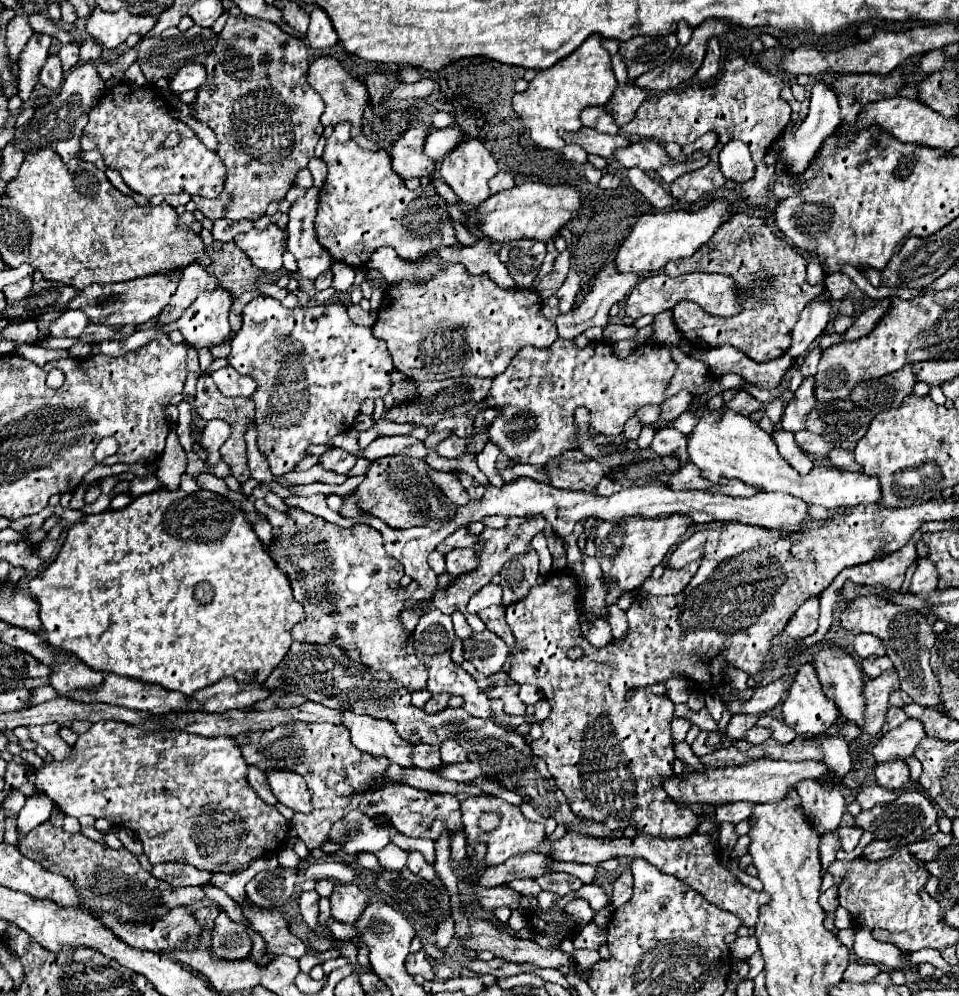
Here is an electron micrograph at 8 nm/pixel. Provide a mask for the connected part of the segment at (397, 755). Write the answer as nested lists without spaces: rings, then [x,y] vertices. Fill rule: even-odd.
[[[343,711],[343,721],[351,733],[353,745],[363,753],[373,757],[387,757],[391,763],[401,767],[413,767],[411,745],[397,735],[393,723],[367,715],[355,715],[351,711]]]

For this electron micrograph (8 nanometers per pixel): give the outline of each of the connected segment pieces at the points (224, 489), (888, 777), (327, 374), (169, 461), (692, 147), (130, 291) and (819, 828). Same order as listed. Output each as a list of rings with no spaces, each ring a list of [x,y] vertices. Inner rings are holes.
[[[203,473],[195,477],[199,486],[205,490],[213,491],[214,493],[220,494],[234,503],[238,503],[238,500],[242,503],[249,498],[246,495],[238,491],[230,490],[225,484],[224,480],[218,478],[209,473]]]
[[[887,761],[887,763],[879,763],[875,767],[875,777],[877,783],[885,789],[901,789],[903,785],[907,785],[909,779],[909,767],[905,765],[905,761]]]
[[[259,295],[255,297],[253,301],[249,301],[243,309],[243,327],[235,333],[233,341],[231,341],[231,353],[227,357],[229,365],[233,365],[237,369],[237,373],[241,375],[247,375],[251,379],[255,379],[255,383],[259,385],[257,387],[257,393],[251,397],[255,401],[255,407],[257,407],[257,415],[255,415],[255,427],[257,427],[257,447],[259,451],[267,457],[269,461],[269,469],[275,477],[283,475],[283,473],[289,473],[293,471],[293,467],[305,457],[305,449],[309,445],[325,445],[329,443],[337,433],[345,433],[345,429],[351,429],[351,425],[355,423],[357,415],[359,415],[359,407],[365,399],[377,399],[377,397],[385,397],[389,393],[389,387],[391,387],[391,371],[395,369],[393,367],[393,361],[391,361],[391,355],[387,351],[387,345],[385,341],[381,339],[375,339],[373,333],[371,333],[371,327],[359,327],[355,325],[349,315],[347,315],[347,307],[343,303],[327,303],[327,305],[317,305],[317,307],[297,307],[297,309],[287,309],[283,307],[277,299],[273,297],[265,297],[265,295]]]
[[[169,433],[169,437],[167,437],[167,447],[165,447],[165,453],[163,453],[163,457],[161,457],[159,465],[157,465],[155,477],[159,479],[159,483],[163,483],[163,487],[165,487],[165,489],[169,489],[169,491],[177,491],[177,489],[179,489],[181,475],[185,473],[185,467],[187,467],[187,455],[185,455],[183,447],[179,445],[177,435],[175,435],[175,439],[173,439],[173,437],[171,437],[171,433]]]
[[[708,132],[696,140],[694,143],[685,145],[682,151],[686,155],[690,155],[696,151],[704,151],[708,153],[715,147],[718,142],[718,136],[713,132]]]
[[[181,273],[177,277],[141,277],[137,281],[125,281],[125,283],[113,283],[113,285],[89,285],[83,291],[75,295],[75,299],[69,303],[69,309],[81,309],[91,323],[107,323],[113,327],[121,325],[143,325],[161,313],[161,309],[169,303],[169,297],[173,295],[173,289],[177,287],[177,279],[181,279]]]
[[[801,781],[801,785],[797,785],[797,793],[801,797],[803,813],[819,837],[839,827],[845,811],[841,789],[829,789],[829,793],[821,793],[817,781]]]

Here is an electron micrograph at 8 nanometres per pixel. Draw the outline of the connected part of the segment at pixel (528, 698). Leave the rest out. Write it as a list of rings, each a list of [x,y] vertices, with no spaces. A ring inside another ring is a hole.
[[[534,685],[520,686],[519,698],[526,705],[534,705],[542,698],[542,694],[536,694],[538,689]]]

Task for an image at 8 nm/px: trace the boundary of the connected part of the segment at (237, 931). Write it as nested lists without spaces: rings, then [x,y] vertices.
[[[225,911],[213,921],[211,929],[211,949],[219,961],[241,961],[249,959],[253,941],[251,933],[243,923],[231,921]]]

